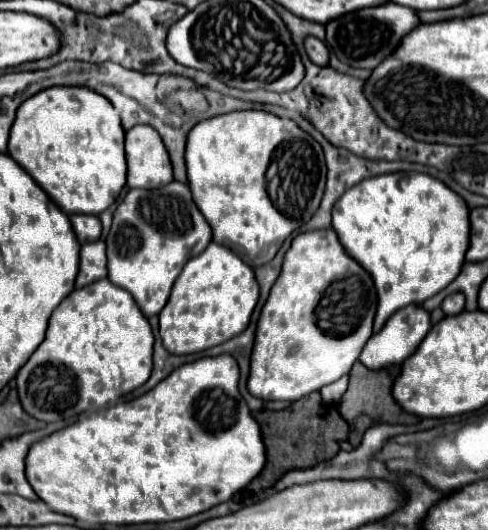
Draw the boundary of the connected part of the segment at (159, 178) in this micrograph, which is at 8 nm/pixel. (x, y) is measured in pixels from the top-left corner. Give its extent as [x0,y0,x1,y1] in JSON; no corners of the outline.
[127,124,173,188]

